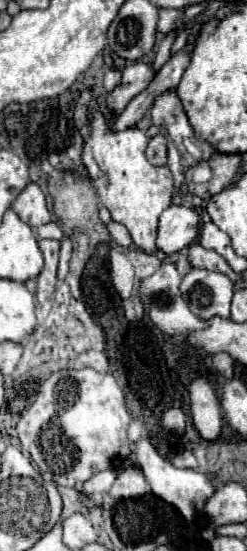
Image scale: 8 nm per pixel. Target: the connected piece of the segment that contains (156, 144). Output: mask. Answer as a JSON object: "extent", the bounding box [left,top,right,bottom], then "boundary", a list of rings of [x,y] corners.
{"extent":[146,134,168,166],"boundary":[[[158,134],[150,140],[148,148],[146,148],[146,156],[150,160],[150,164],[154,166],[164,166],[168,162],[168,144],[166,144],[166,136]]]}

